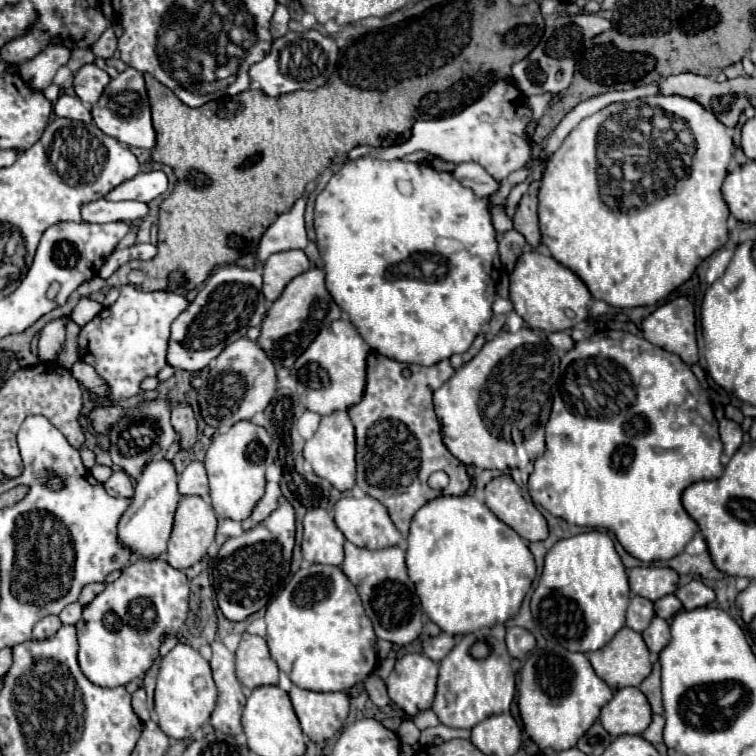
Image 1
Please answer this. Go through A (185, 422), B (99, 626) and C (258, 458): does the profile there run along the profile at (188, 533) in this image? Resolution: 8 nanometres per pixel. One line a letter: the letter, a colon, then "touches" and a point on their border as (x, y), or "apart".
A: apart
B: touches (170, 564)
C: touches (212, 507)

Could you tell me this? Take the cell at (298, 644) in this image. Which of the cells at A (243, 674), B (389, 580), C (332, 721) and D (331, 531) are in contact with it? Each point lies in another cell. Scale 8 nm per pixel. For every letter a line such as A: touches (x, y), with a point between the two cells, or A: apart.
A: touches (271, 656)
B: touches (360, 600)
C: touches (315, 690)
D: touches (332, 564)

